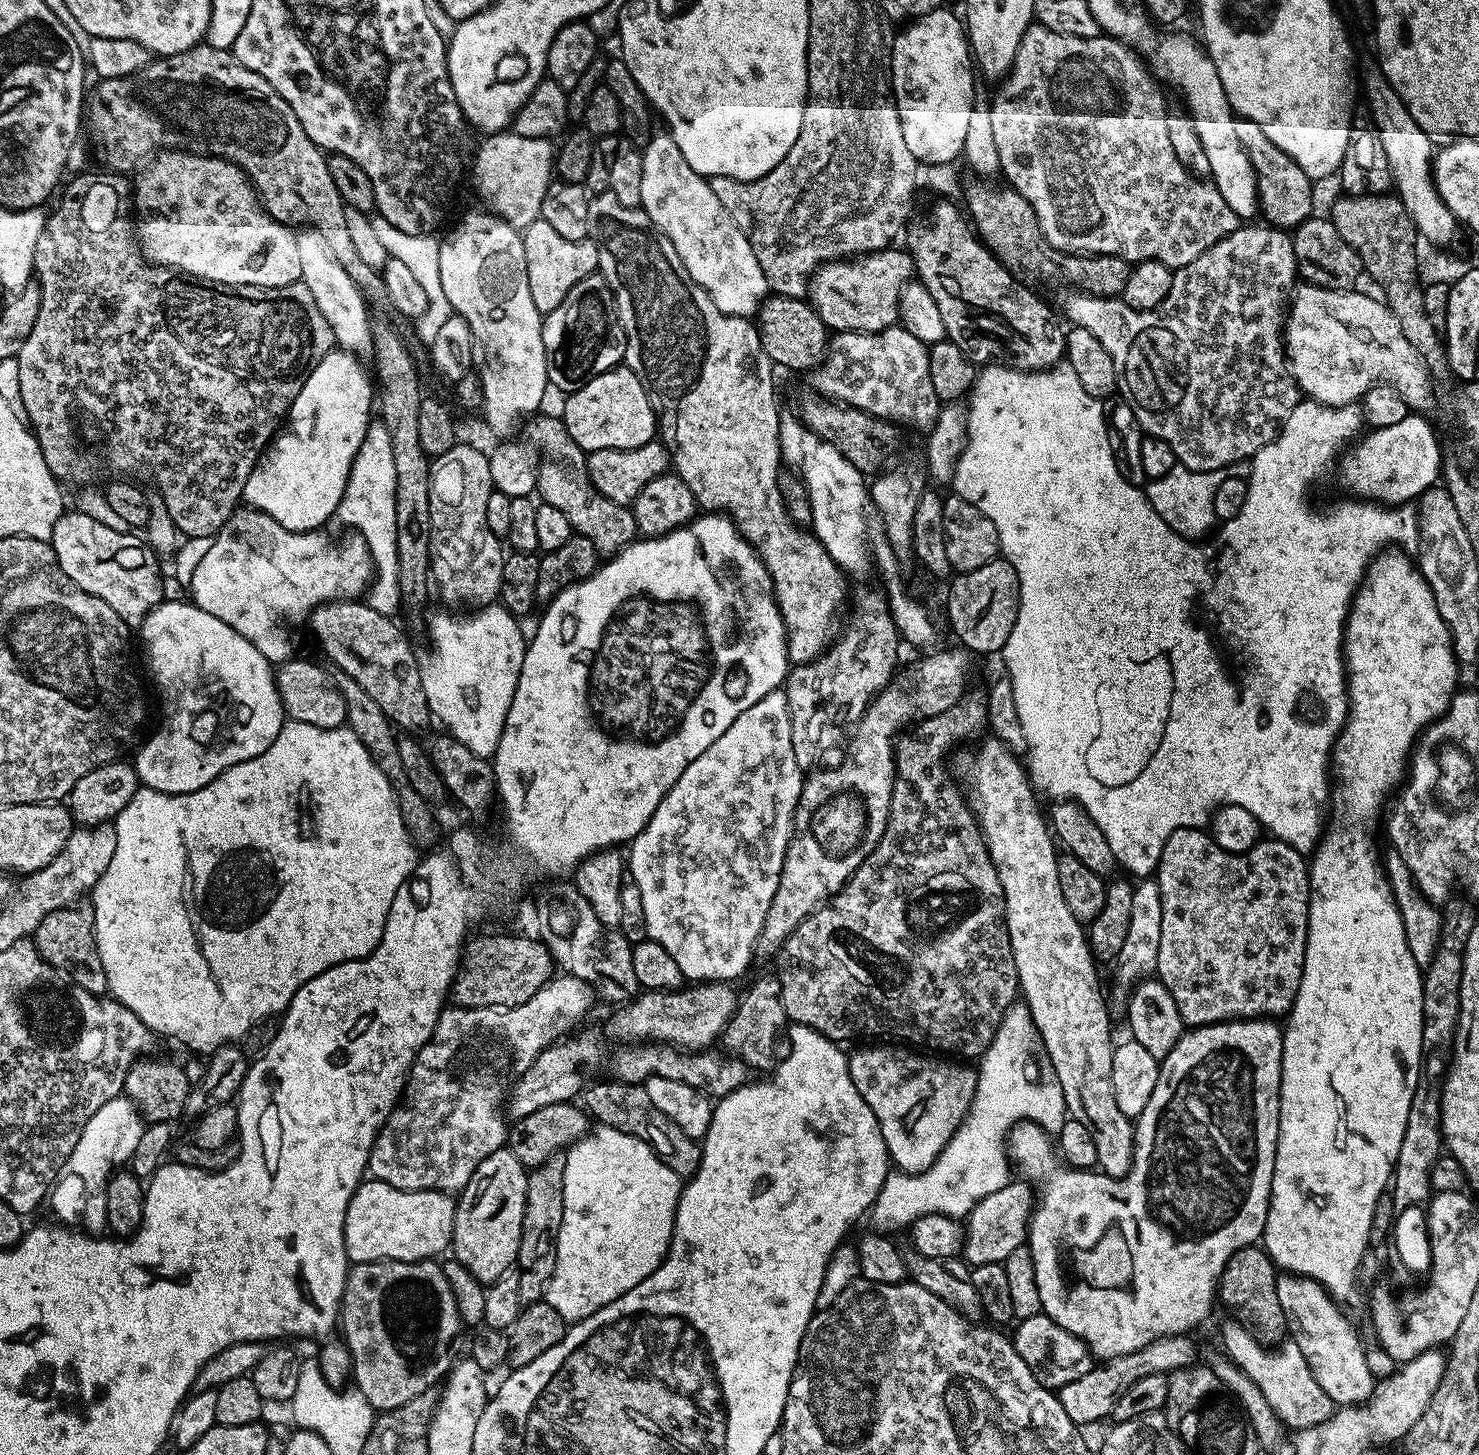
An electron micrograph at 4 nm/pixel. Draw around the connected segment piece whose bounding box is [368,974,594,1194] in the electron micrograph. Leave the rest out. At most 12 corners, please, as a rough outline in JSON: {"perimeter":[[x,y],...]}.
{"perimeter":[[594,993],[445,1007],[368,1159],[456,1194],[507,1145],[506,1101]]}

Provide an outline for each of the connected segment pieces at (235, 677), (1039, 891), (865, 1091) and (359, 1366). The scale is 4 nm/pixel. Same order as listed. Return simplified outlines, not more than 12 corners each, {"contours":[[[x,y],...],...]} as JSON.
{"contours":[[[197,604],[139,625],[164,717],[143,787],[202,790],[286,717],[273,665]],[[1021,757],[954,772],[1002,882],[1023,1003],[1103,1175],[1132,1165],[1097,965]],[[860,1048],[850,1078],[889,1161],[924,1172],[970,1110],[977,1069]],[[435,1259],[352,1264],[339,1331],[377,1413],[458,1359]]]}

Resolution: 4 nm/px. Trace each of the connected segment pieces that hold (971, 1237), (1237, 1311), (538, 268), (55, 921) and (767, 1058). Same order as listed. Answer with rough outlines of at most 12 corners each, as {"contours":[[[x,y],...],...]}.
{"contours":[[[1010,1182],[971,1205],[963,1259],[1003,1264],[1025,1243],[1034,1196]],[[1263,1247],[1238,1250],[1218,1300],[1261,1344],[1285,1339],[1278,1269]],[[523,229],[530,295],[553,312],[597,275],[598,246]],[[91,903],[42,918],[36,949],[94,995],[108,992]],[[775,975],[739,997],[723,1047],[749,1069],[771,1069],[789,1023]]]}

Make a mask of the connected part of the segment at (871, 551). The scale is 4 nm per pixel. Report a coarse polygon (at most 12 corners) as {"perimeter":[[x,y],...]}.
{"perimeter":[[780,413],[780,455],[810,494],[812,535],[848,574],[888,576],[901,641],[936,640],[904,592],[865,473]]}

